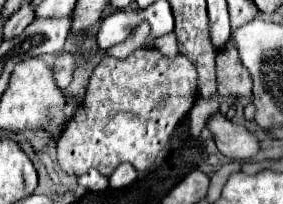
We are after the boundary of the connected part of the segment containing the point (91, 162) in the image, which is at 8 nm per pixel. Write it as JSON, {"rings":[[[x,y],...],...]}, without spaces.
{"rings":[[[139,48],[131,52],[125,60],[105,56],[91,74],[85,100],[77,108],[77,114],[67,122],[63,136],[57,142],[59,166],[73,176],[85,174],[89,168],[99,170],[103,176],[111,176],[121,162],[131,162],[139,172],[143,172],[155,162],[157,154],[169,142],[175,126],[191,110],[195,100],[197,70],[181,54],[175,60],[167,60],[165,56],[161,56],[159,50]]]}

